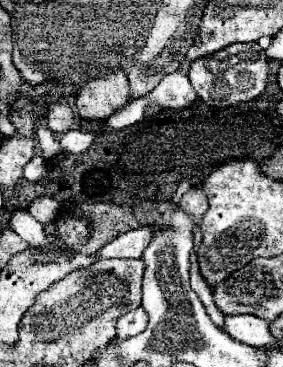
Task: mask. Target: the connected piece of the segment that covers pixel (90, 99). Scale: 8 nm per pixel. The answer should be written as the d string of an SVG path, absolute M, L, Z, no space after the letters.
M122 70L116 72L108 72L106 76L98 76L92 80L86 80L80 84L80 88L74 94L76 98L76 110L80 114L80 118L88 118L88 120L106 120L110 114L122 110L128 104L128 80L126 74Z

